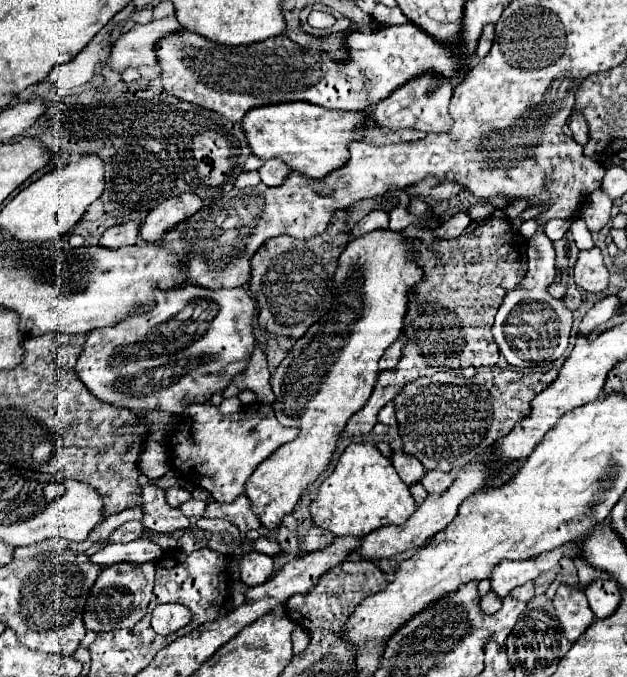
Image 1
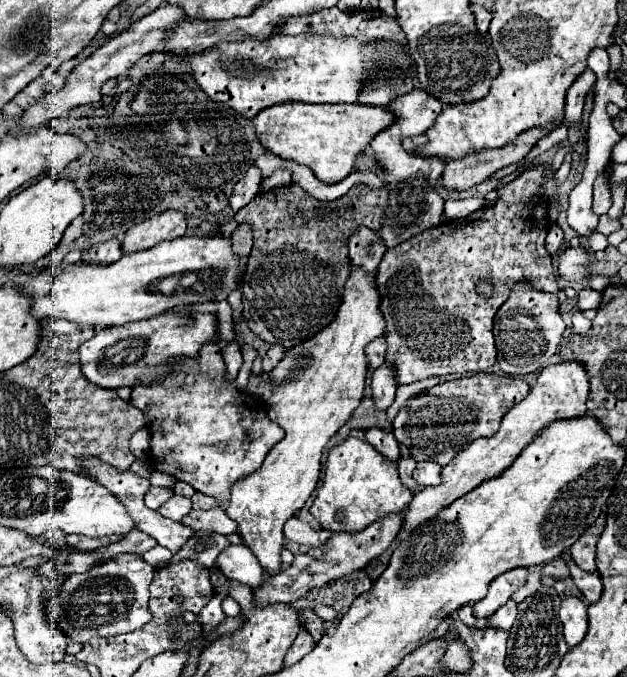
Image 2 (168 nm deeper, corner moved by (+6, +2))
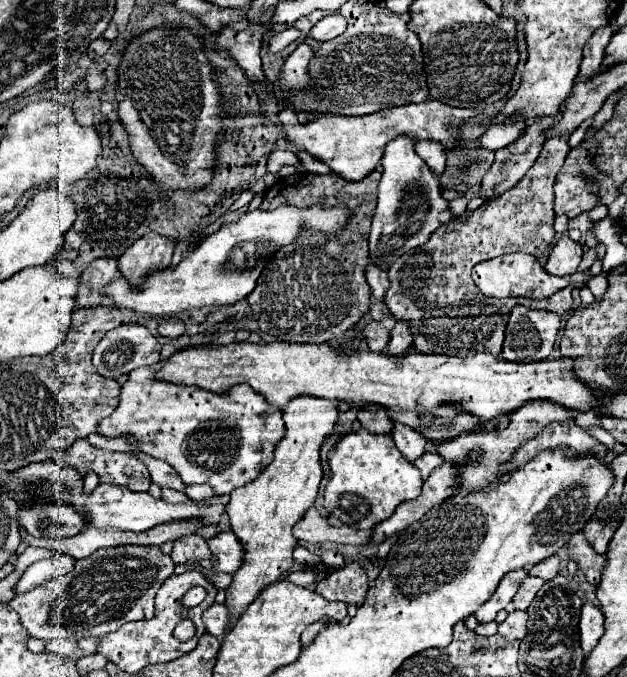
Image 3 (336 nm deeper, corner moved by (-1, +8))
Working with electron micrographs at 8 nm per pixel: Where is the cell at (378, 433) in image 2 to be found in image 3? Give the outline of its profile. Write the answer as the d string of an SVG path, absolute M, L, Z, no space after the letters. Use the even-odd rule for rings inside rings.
M359 412L357 418L359 418L361 426L367 428L371 434L389 436L391 430L393 430L393 422L387 416L375 416L375 414L363 414L363 412Z

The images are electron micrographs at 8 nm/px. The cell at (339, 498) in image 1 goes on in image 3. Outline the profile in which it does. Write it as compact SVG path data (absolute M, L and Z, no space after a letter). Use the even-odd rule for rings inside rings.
M367 430L345 434L339 444L329 450L329 466L331 478L325 486L323 506L343 524L357 530L369 530L387 520L401 502L417 498L423 486L419 470L401 456L393 438Z

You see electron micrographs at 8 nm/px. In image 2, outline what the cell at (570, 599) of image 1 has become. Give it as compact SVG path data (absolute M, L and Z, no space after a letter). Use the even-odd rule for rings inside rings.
M566 596L560 606L560 618L564 624L564 636L570 648L578 646L588 632L588 614L586 604L576 596Z

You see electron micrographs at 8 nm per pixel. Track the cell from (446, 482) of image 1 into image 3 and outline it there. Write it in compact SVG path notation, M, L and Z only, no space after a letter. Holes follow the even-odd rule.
M425 452L425 454L419 456L413 464L421 470L421 476L423 476L423 480L425 480L425 478L429 478L429 474L431 474L437 466L443 464L443 458L441 458L437 452Z

